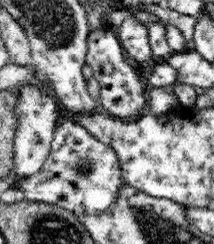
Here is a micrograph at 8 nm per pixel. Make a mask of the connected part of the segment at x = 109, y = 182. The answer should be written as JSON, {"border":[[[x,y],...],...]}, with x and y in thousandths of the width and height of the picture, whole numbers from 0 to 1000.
{"border":[[[308,488],[280,496],[257,520],[234,615],[224,656],[187,684],[178,709],[159,709],[150,725],[84,734],[89,816],[121,816],[131,828],[238,832],[355,881],[486,877],[495,861],[528,848],[528,832],[556,807],[551,783],[579,766],[589,742],[570,725],[551,635],[505,586],[477,586],[397,520]]]}

